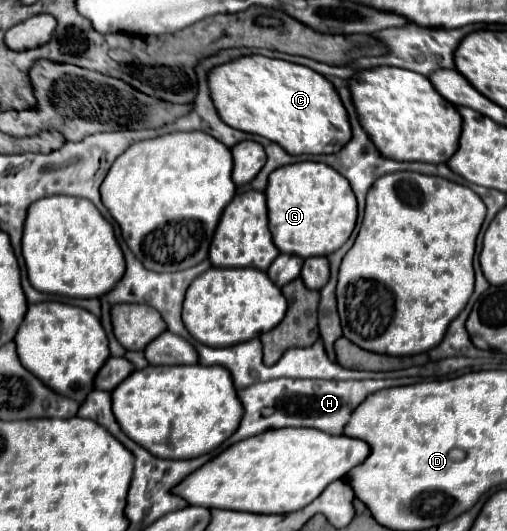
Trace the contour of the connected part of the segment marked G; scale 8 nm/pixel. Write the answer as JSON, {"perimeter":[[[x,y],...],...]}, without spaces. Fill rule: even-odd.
{"perimeter":[[[305,161],[275,169],[265,197],[273,243],[281,253],[301,259],[331,255],[349,239],[357,223],[357,199],[349,181],[325,163]]]}

